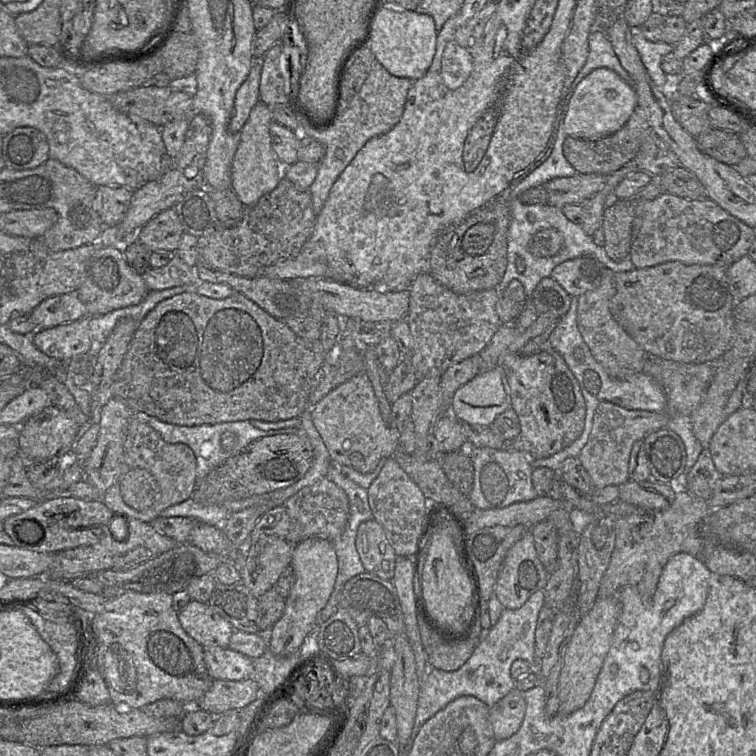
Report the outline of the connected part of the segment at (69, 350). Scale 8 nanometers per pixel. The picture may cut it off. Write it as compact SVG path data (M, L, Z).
M88 318L53 328L39 330L32 335L36 347L49 357L62 362L87 353L92 346Z

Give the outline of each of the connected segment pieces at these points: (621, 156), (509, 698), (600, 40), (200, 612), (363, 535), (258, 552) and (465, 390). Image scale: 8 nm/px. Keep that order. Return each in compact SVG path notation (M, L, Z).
M636 107L626 124L610 136L598 140L567 137L563 143L563 154L579 174L601 174L607 176L633 160L641 142L649 132L646 115Z
M514 688L490 707L489 717L496 741L508 739L519 730L526 712L523 692Z
M591 33L589 35L589 54L587 61L583 68L580 70L578 75L576 76L575 80L573 81L567 95L566 95L566 104L568 107L568 103L574 93L574 90L576 89L577 85L592 71L594 71L597 68L608 68L615 73L617 73L626 83L628 83L630 86L633 86L633 80L630 78L627 71L621 66L621 63L615 54L615 51L613 49L613 46L607 36L607 33Z
M191 600L178 612L185 632L203 647L227 648L234 628L207 603Z
M371 519L359 525L355 548L365 572L392 580L398 557L378 522Z
M277 536L261 537L255 543L248 543L241 556L233 561L239 570L241 582L259 597L274 587L280 575L290 566L294 545Z
M500 368L478 373L467 383L459 387L453 395L450 405L451 414L460 422L470 425L489 426L501 413L511 408L509 388Z

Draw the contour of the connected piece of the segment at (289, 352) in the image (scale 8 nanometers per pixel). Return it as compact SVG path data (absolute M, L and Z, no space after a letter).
M187 291L160 302L145 318L131 340L122 363L112 378L110 392L122 399L135 413L156 417L163 422L180 426L196 426L245 420L278 421L300 416L308 408L308 397L317 385L317 376L326 359L326 352L319 339L309 341L297 336L283 321L268 314L256 303L239 292L225 299L213 299Z

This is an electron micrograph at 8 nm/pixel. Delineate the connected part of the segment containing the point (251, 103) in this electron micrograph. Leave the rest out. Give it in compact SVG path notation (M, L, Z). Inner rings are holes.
M256 58L250 68L250 72L236 92L233 111L228 124L232 133L239 133L247 121L252 108L260 101L259 85L263 58Z

